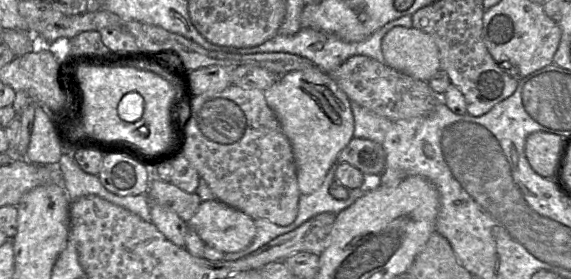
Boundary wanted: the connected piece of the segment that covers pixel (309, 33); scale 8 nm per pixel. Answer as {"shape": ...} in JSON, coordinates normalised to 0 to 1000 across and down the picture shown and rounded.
{"shape":[[[692,75],[680,79],[657,111],[648,133],[630,151],[606,151],[585,122],[546,100],[527,97],[527,104],[515,125],[494,125],[485,118],[480,133],[462,154],[440,165],[438,172],[443,176],[443,190],[496,186],[536,204],[546,219],[557,247],[569,262],[578,262],[588,251],[609,208],[623,197],[643,201],[674,226],[667,168],[669,140],[673,125],[690,97]]]}

